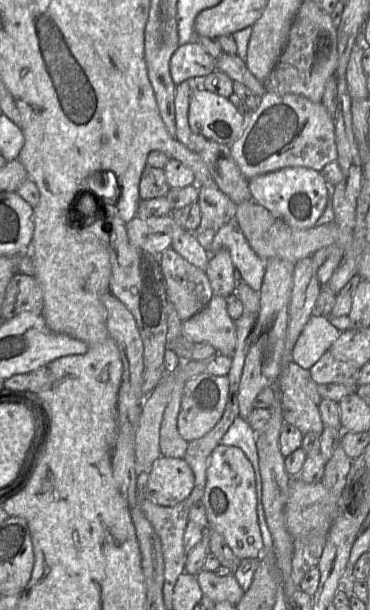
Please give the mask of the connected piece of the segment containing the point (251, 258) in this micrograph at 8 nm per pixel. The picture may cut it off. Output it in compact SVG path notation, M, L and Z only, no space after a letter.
M235 218L217 231L208 252L214 255L221 249L229 251L233 265L240 273L240 279L258 292L265 274L265 259L258 256L250 247Z

